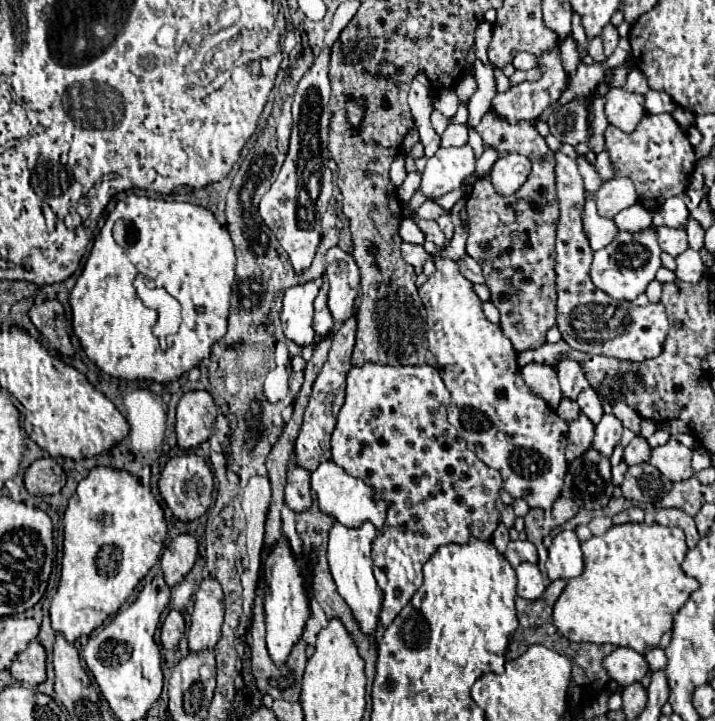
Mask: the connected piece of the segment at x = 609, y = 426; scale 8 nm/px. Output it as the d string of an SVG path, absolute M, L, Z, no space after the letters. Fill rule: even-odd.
M604 415L602 421L596 425L596 435L594 435L592 447L598 453L602 453L604 457L610 457L612 451L614 451L614 447L620 441L622 429L624 429L622 423L614 415Z

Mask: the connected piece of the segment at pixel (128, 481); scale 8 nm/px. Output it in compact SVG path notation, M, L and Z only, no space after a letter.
M94 467L88 477L78 483L76 493L70 497L64 513L64 557L62 573L56 595L50 601L52 629L62 633L68 643L74 643L80 635L90 635L110 615L114 615L126 599L132 595L136 585L160 559L160 551L166 539L164 511L154 499L148 485L142 485L128 471L112 467Z

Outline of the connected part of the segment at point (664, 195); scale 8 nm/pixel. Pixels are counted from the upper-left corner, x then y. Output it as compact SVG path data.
M646 113L632 133L624 133L618 127L608 125L606 151L610 155L614 173L632 179L638 193L638 203L648 211L656 211L666 199L684 193L686 179L696 165L696 155L686 133L670 113Z

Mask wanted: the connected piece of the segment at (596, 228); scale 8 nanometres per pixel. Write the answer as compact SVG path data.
M592 195L586 197L584 211L582 211L582 223L584 223L584 233L586 233L586 237L590 241L590 247L594 251L598 251L604 245L612 243L612 239L618 233L618 227L614 225L612 219L604 219L604 217L598 215L596 201L594 201Z

